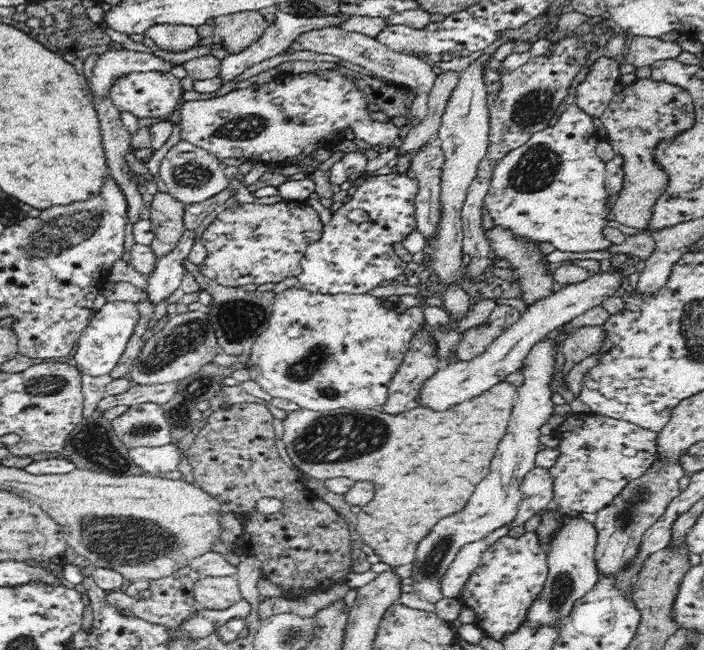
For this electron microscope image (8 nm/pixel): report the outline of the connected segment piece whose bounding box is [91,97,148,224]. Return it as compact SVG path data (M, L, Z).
M96 97L91 99L99 118L101 138L103 139L102 142L107 166L109 167L109 174L115 179L119 189L126 197L128 203L127 222L134 224L140 220L140 215L145 211L148 200L138 191L138 185L131 179L130 168L127 165L126 159L124 159L131 141L131 135L126 130L126 126L122 124L122 119L120 118L121 110L112 102L111 97L102 97L101 99L100 97Z

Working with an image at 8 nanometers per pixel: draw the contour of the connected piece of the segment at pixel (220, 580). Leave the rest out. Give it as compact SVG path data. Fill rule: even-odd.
M236 576L201 577L192 594L204 609L227 610L242 599Z

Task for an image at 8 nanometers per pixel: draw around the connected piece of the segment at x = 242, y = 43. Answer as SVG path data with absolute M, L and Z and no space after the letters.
M246 10L215 18L213 35L220 36L221 44L230 54L238 53L256 42L268 26L258 11Z

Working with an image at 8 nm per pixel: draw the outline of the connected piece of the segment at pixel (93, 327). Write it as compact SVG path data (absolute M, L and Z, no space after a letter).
M128 301L106 302L100 310L96 310L76 345L74 360L80 371L88 376L110 374L126 350L139 316L136 303Z

